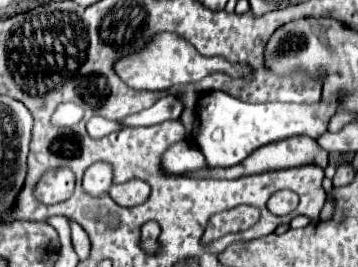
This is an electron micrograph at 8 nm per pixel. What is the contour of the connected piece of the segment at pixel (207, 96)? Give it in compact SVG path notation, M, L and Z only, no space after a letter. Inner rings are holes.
M206 91L196 103L196 115L200 119L200 135L196 145L204 153L210 167L232 167L242 163L254 149L286 139L292 135L308 135L318 139L326 133L328 119L336 113L338 103L318 101L314 105L296 105L296 103L244 103L224 91Z

